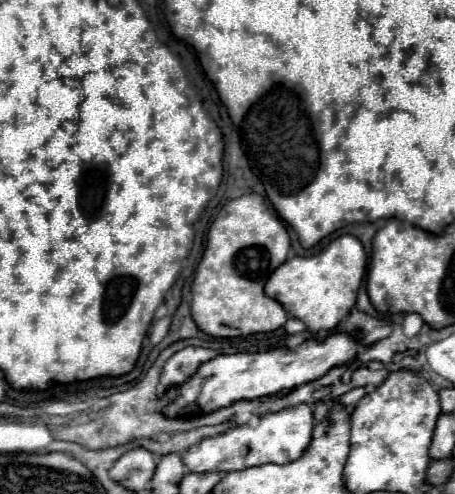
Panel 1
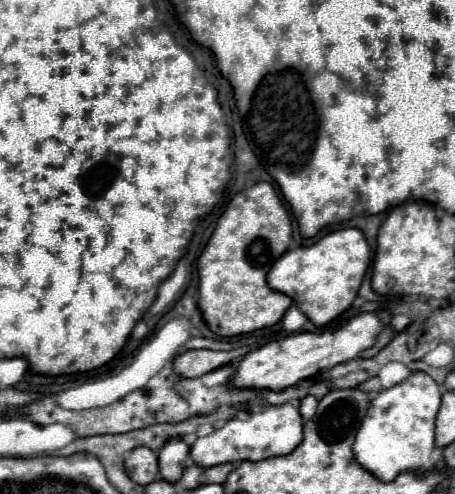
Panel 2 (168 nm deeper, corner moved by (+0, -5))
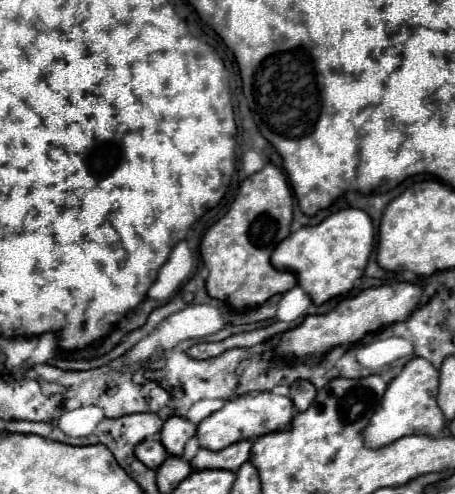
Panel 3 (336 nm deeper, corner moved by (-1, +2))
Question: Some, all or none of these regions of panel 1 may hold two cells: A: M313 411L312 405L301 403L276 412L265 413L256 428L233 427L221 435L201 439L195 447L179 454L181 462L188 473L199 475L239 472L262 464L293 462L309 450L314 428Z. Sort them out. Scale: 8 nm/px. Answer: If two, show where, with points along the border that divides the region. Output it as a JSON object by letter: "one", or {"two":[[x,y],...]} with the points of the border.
{"A":"one"}

